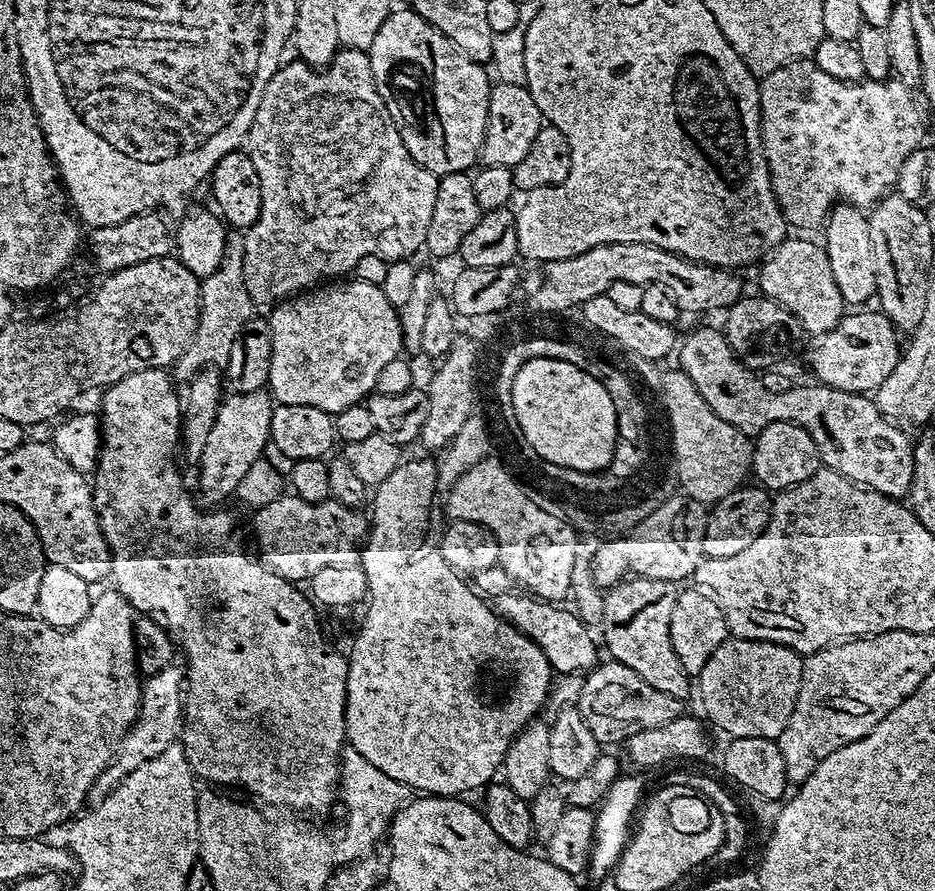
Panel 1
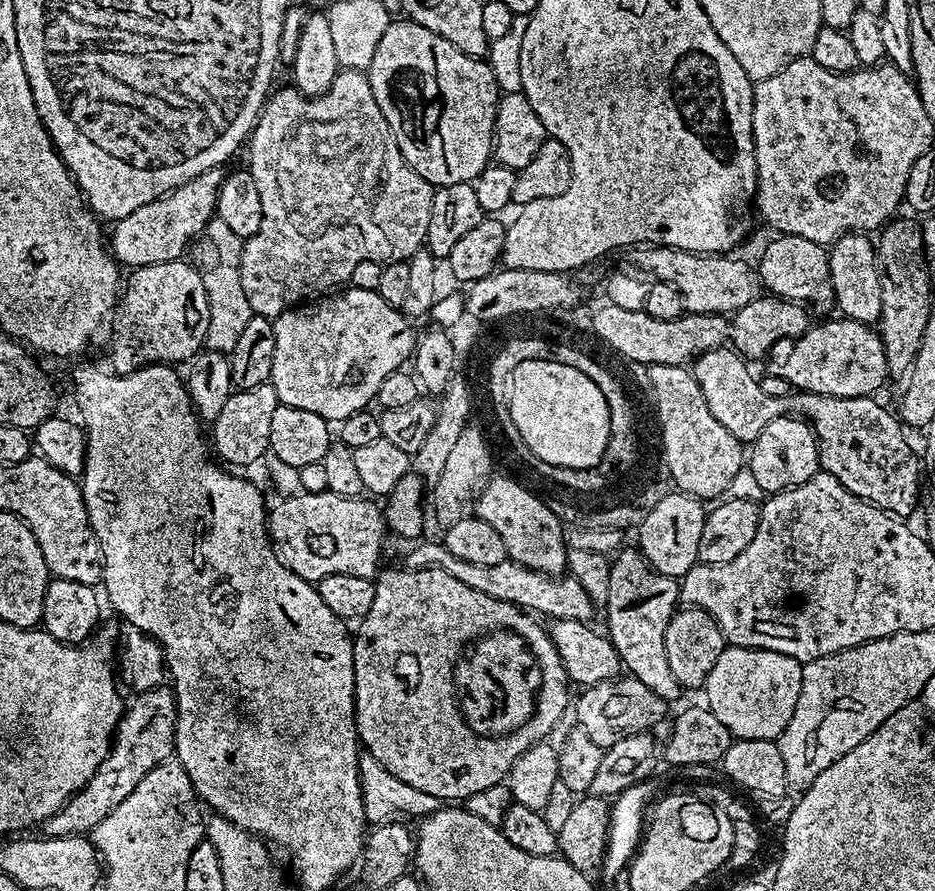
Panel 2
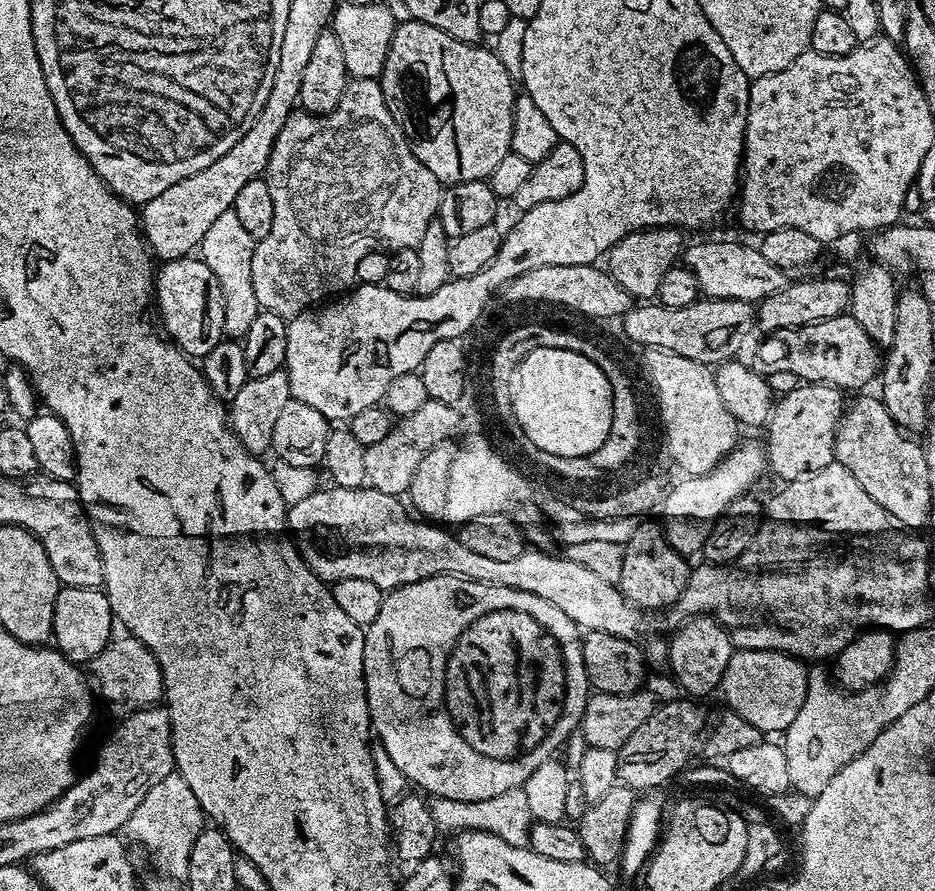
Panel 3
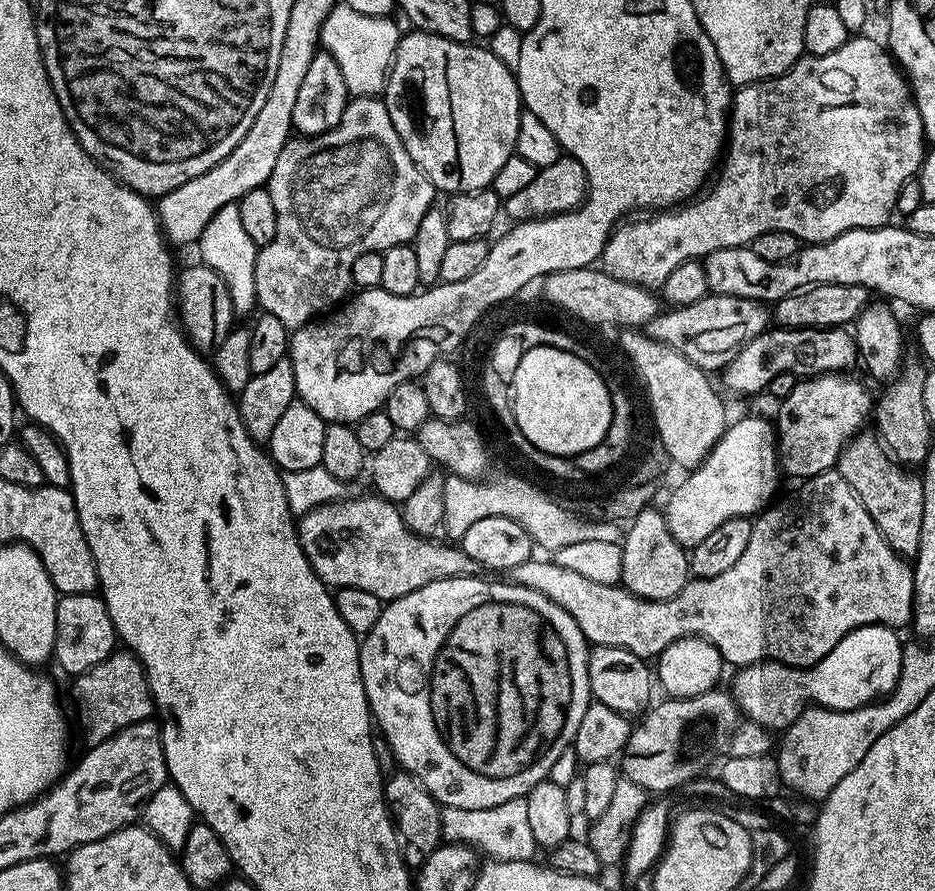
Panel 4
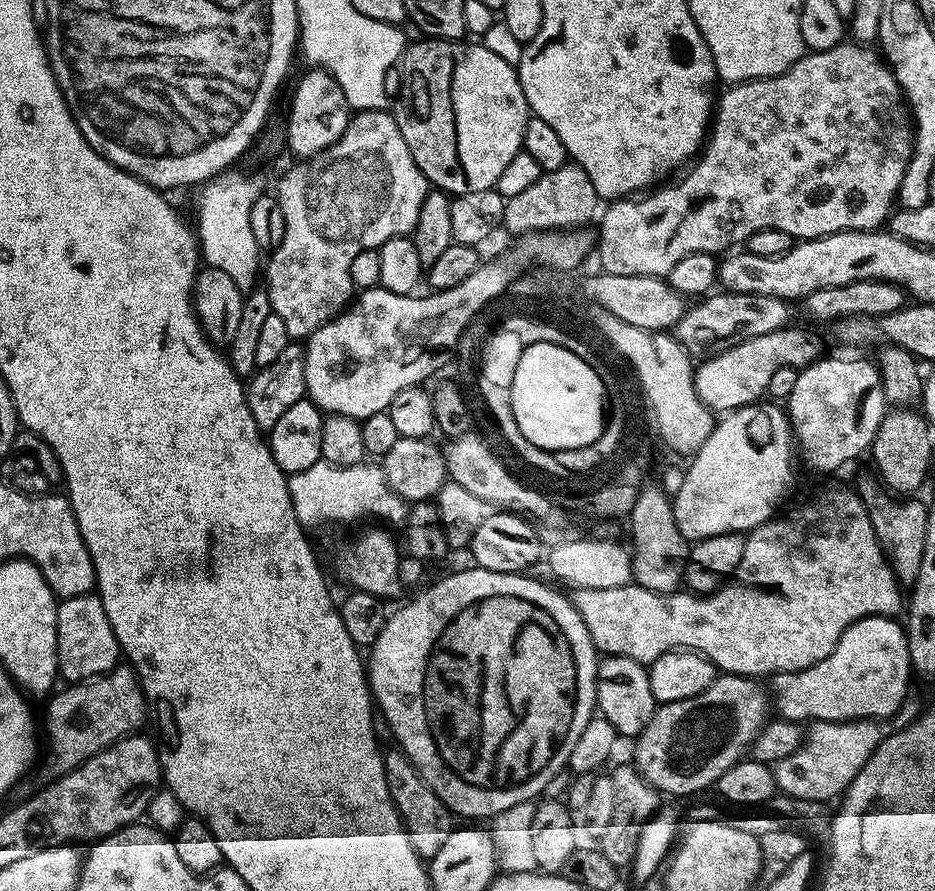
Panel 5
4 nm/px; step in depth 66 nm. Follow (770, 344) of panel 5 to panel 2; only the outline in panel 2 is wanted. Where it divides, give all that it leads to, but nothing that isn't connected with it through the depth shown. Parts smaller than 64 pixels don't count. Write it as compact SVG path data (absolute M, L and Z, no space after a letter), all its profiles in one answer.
M828 320L825 324L813 323L807 332L791 341L792 349L784 360L782 375L792 384L793 389L808 392L825 392L828 396L872 396L890 376L884 338L872 324L861 320Z

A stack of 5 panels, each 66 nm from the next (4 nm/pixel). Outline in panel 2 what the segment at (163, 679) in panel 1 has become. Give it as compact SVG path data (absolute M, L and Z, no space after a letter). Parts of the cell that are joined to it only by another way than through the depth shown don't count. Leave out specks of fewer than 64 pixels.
M161 686L141 692L135 697L136 701L129 703L124 709L124 715L120 717L120 725L116 727L116 735L112 741L112 747L108 749L108 756L98 766L94 778L86 782L81 792L75 792L63 806L49 820L42 825L42 832L45 836L78 836L91 833L98 822L102 822L118 802L123 802L130 790L154 770L162 762L173 759L176 750L176 694L171 687Z

